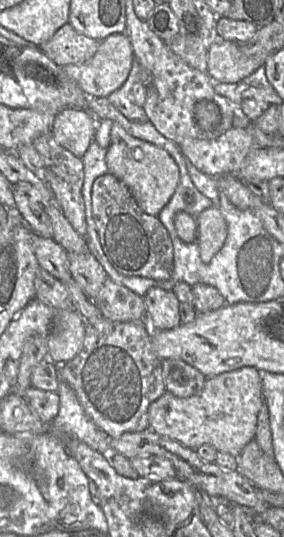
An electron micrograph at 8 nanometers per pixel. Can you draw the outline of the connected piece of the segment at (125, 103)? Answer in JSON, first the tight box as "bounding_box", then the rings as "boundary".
{"bounding_box":[108,60,148,122],"boundary":[[[135,60],[130,74],[125,83],[108,96],[109,102],[127,119],[136,122],[148,120],[148,116],[143,107],[134,103],[132,93],[133,85],[137,82],[140,64]]]}

